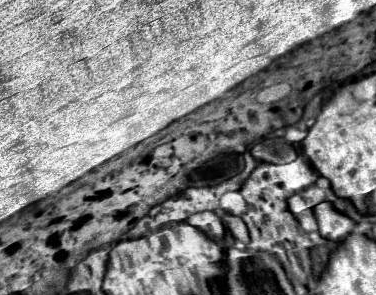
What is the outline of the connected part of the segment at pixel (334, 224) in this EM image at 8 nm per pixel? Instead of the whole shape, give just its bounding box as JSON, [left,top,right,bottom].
[315,201,355,241]

